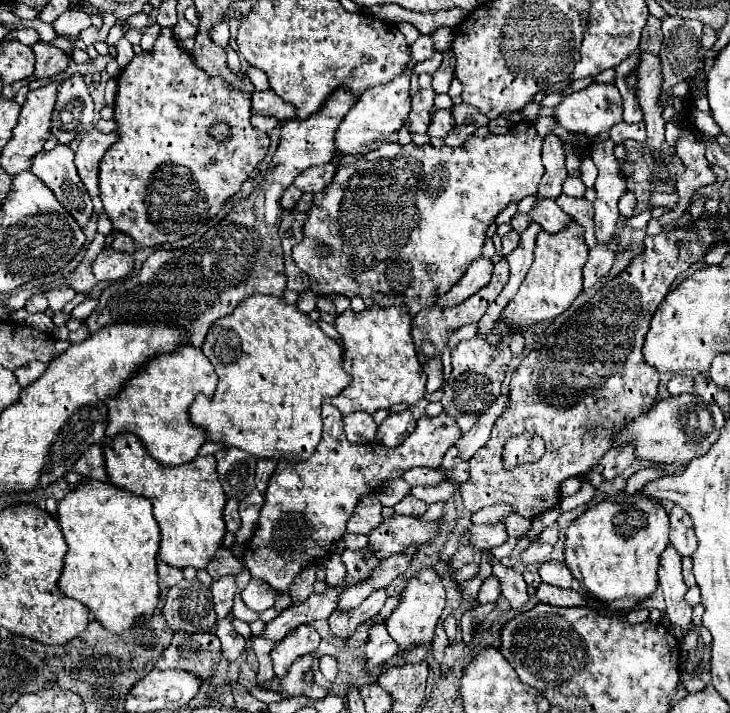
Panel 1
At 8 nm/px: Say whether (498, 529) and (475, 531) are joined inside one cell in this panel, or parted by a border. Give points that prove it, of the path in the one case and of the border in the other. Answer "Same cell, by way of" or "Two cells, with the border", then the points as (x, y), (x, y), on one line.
Same cell, by way of (487, 533)

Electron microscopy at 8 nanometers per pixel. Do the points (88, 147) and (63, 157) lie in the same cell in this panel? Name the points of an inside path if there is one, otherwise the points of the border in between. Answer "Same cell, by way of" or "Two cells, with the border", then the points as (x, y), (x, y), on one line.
Two cells, with the border (75, 152), (74, 161), (79, 176), (81, 177), (81, 180), (83, 181), (85, 188), (88, 190), (88, 193), (92, 197)

